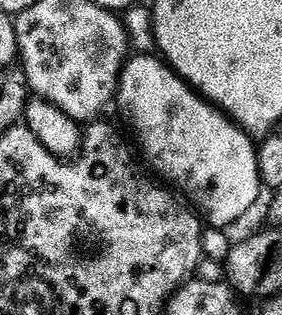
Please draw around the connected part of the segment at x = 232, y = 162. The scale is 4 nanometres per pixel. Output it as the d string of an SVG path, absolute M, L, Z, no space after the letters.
M141 54L134 60L137 66L137 84L129 84L127 80L120 83L117 108L119 104L124 118L131 123L131 128L139 139L138 151L141 156L143 151L142 159L144 161L147 159L151 163L150 171L160 181L166 182L172 189L180 188L175 190L182 193L194 205L198 215L212 229L223 230L228 227L226 224L237 223L258 202L259 192L261 193L256 141L248 136L231 117L219 111L216 105L204 100L198 92L184 83L158 55Z

